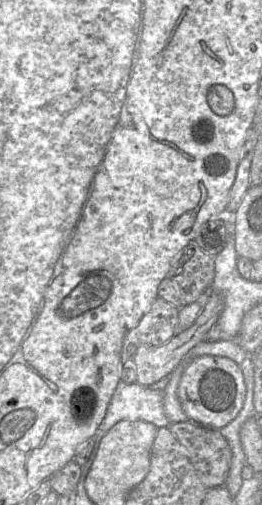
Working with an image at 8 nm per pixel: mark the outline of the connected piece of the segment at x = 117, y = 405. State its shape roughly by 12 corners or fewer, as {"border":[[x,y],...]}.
{"border":[[120,380],[93,437],[103,436],[121,420],[170,425],[163,391]]}

